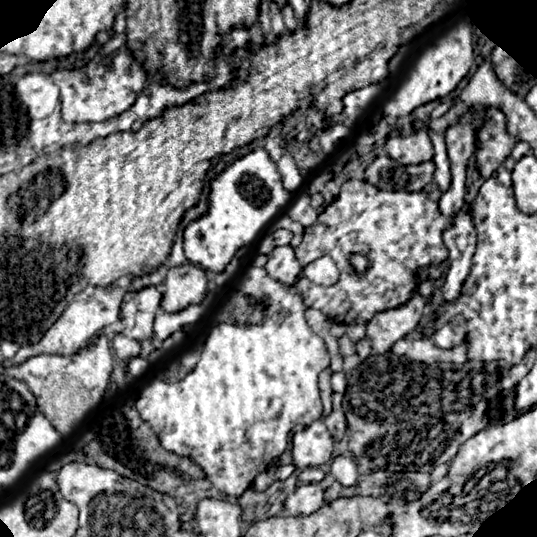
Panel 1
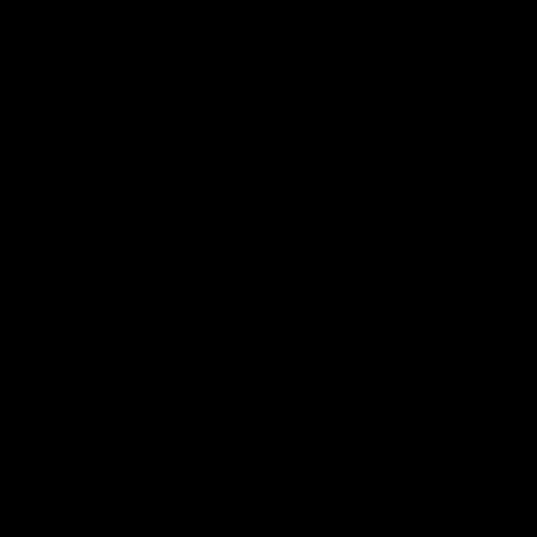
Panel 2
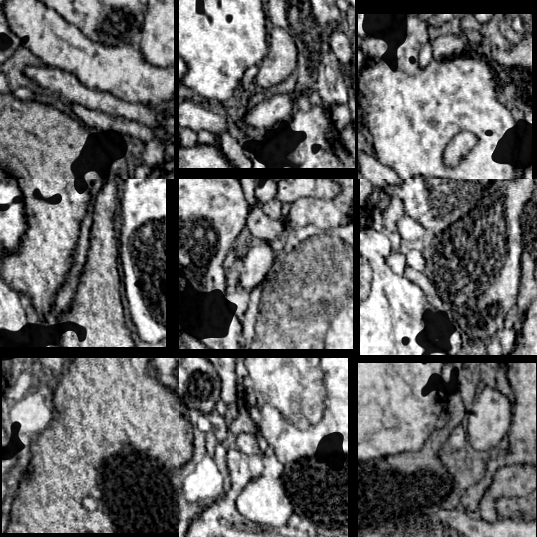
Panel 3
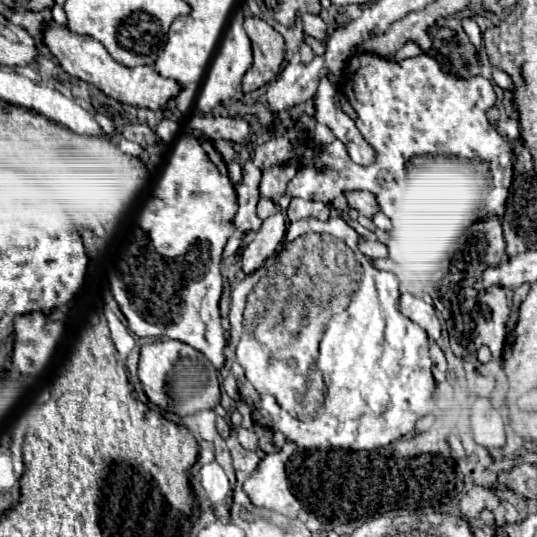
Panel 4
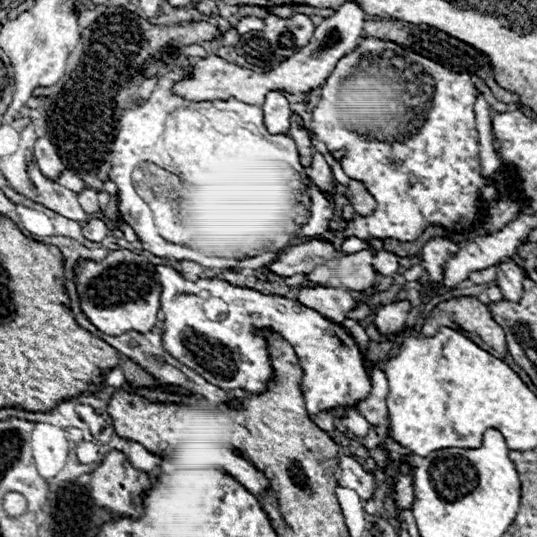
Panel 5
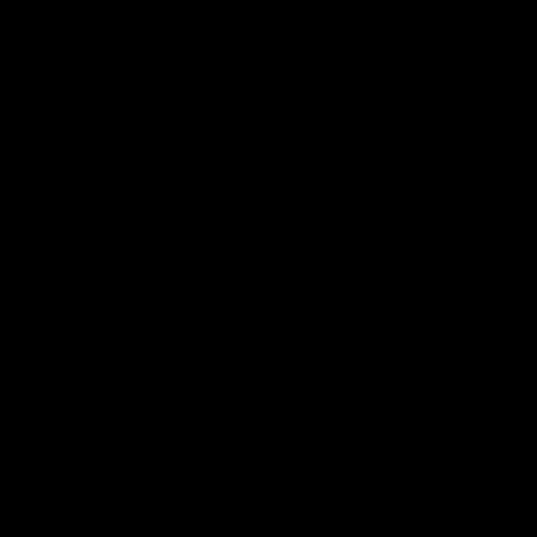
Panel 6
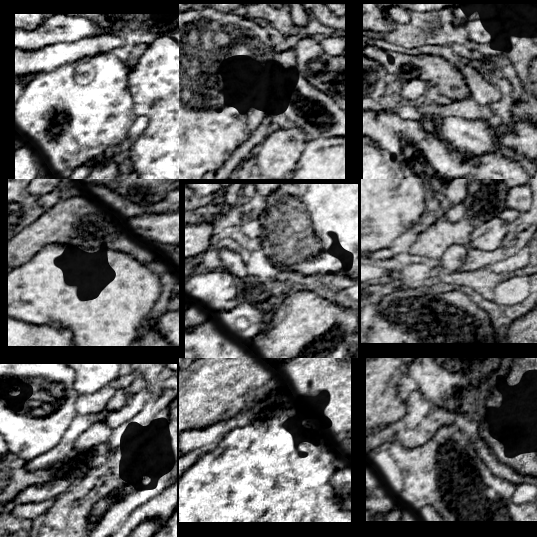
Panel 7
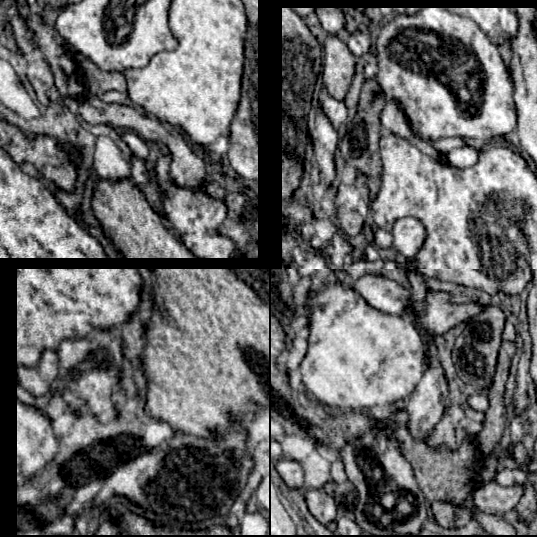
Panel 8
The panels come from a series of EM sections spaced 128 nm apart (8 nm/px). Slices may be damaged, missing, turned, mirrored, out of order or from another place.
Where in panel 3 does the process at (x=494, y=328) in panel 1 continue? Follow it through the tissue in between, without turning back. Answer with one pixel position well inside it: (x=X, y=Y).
(x=414, y=113)

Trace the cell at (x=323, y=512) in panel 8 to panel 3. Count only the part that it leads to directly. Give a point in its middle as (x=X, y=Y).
(x=248, y=443)

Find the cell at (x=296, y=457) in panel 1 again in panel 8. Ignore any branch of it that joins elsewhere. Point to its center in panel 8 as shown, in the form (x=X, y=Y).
(x=382, y=293)

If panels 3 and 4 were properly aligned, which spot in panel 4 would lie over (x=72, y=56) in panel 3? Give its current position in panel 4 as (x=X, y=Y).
(x=93, y=67)

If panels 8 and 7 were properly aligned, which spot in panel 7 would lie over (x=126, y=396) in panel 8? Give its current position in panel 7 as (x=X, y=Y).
(x=388, y=427)

